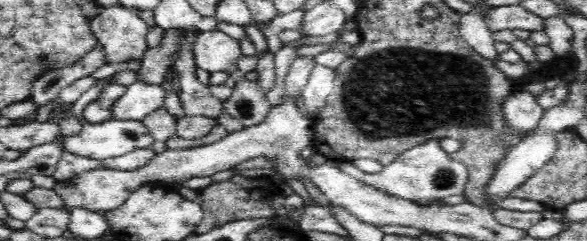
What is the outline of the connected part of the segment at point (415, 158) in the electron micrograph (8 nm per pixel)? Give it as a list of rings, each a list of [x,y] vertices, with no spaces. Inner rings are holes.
[[[429,140],[406,150],[396,161],[384,167],[380,173],[364,173],[351,162],[339,163],[339,169],[355,177],[357,182],[395,196],[399,199],[418,203],[420,200],[441,200],[446,197],[464,194],[464,185],[469,181],[469,169],[464,163],[457,162],[440,145],[440,140]]]

